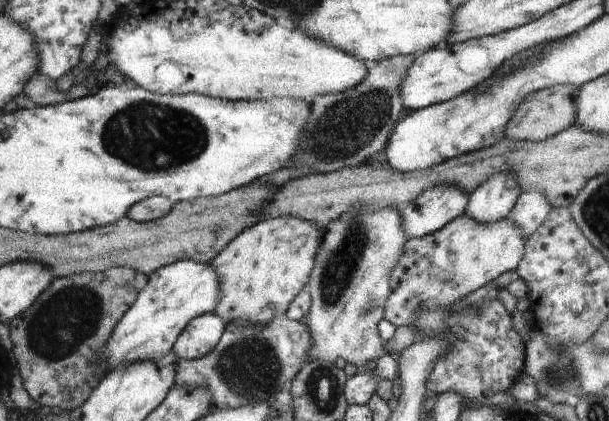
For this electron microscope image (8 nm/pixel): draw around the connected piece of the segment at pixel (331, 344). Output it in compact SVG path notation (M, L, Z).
M395 207L382 211L351 209L326 226L321 233L320 248L306 286L312 300L307 316L312 347L307 361L327 359L335 362L338 358L344 358L347 363L355 364L359 373L374 370L374 363L383 355L383 340L379 336L377 324L384 318L384 306L391 294L390 276L406 240L400 209Z

